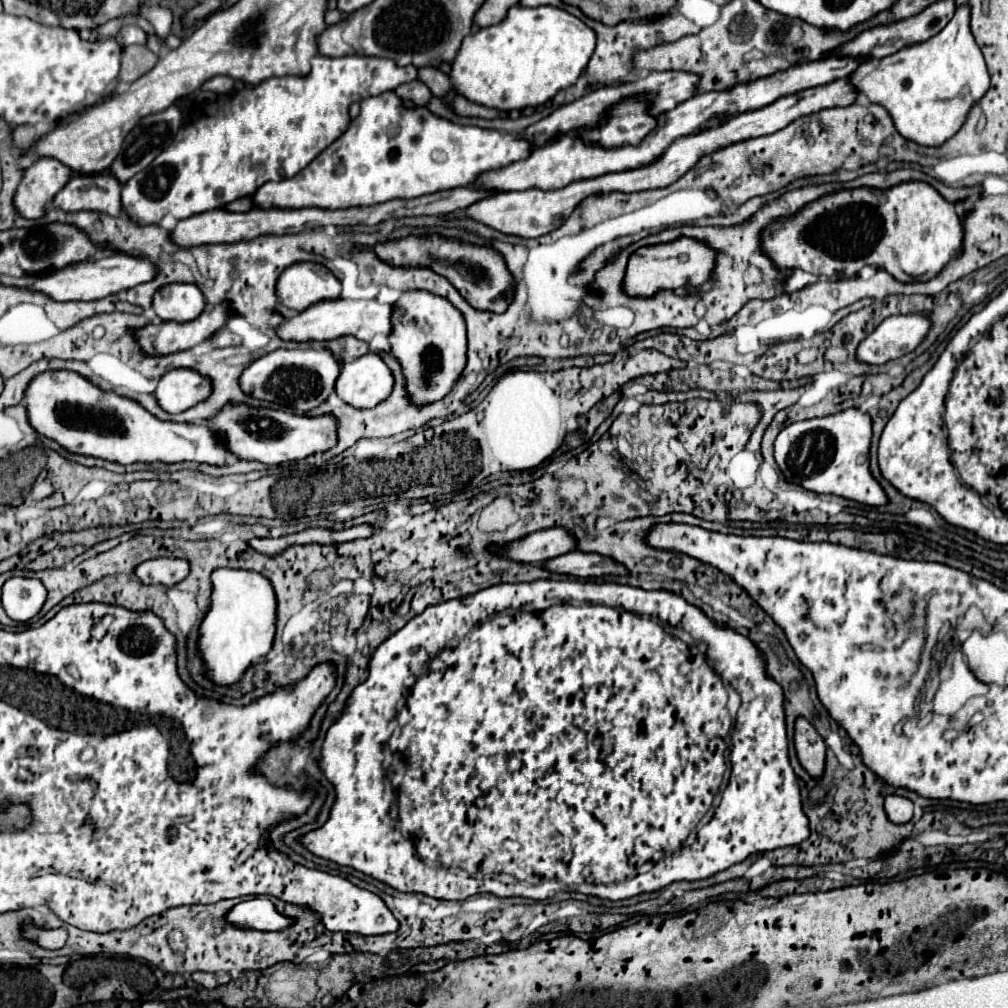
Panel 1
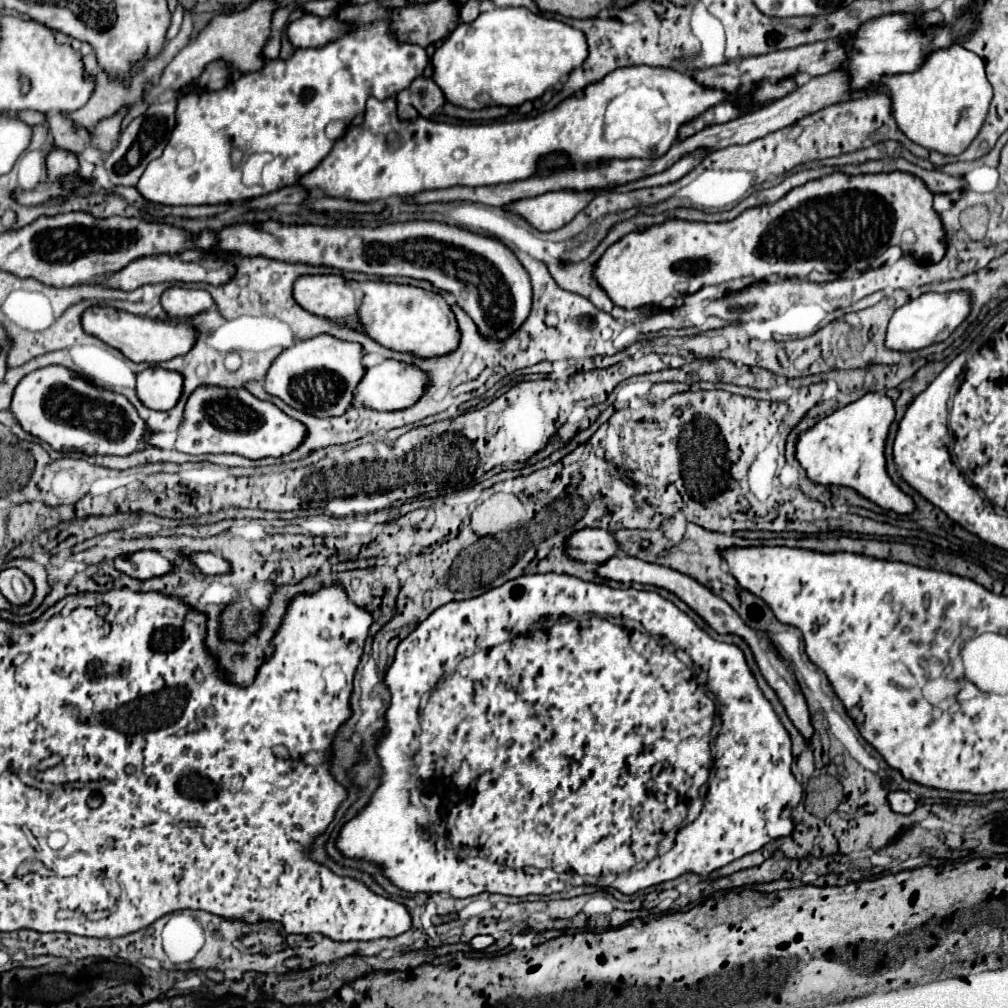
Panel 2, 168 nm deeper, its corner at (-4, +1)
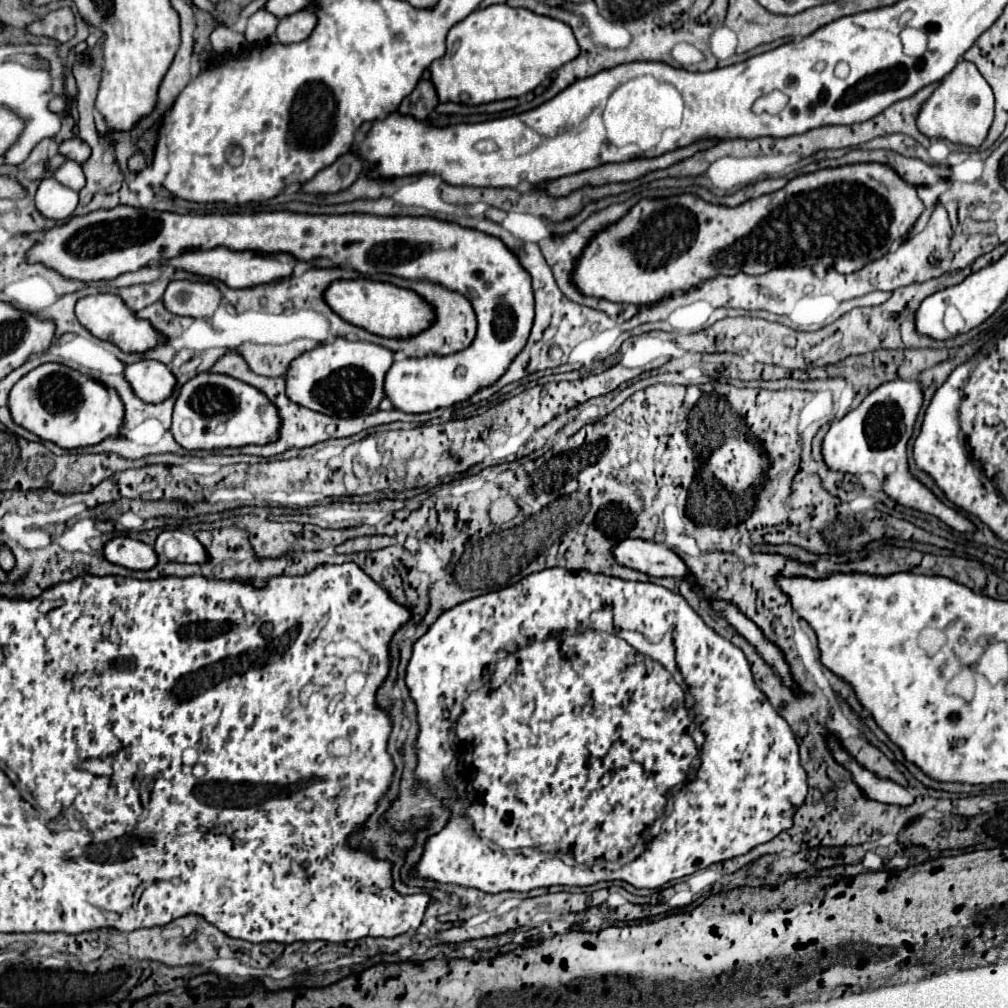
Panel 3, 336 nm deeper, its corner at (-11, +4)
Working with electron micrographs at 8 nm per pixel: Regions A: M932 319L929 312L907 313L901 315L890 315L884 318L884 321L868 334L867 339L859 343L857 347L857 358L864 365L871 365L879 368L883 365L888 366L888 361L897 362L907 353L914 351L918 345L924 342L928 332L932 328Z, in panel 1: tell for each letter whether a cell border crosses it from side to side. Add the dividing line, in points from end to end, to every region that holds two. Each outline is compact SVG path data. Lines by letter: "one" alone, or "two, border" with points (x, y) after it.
A: one

